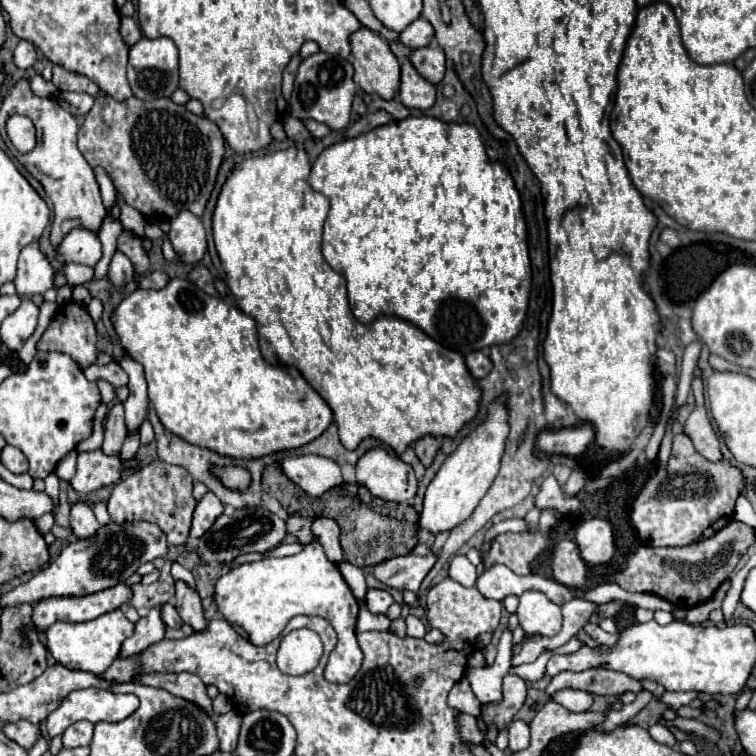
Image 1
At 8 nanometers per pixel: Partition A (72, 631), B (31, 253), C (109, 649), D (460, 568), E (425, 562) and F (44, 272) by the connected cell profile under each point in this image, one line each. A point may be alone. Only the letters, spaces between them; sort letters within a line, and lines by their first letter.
A C
B F
D
E

